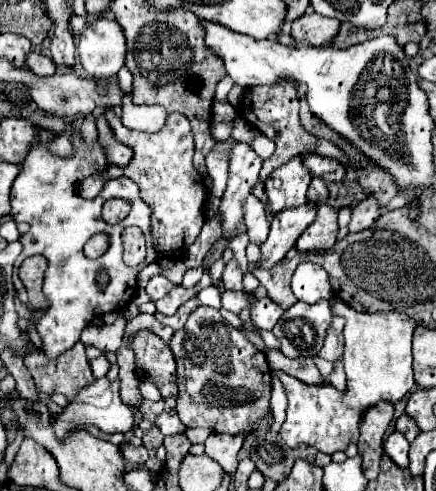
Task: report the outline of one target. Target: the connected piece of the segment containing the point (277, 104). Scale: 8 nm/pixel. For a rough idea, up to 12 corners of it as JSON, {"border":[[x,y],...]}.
{"border":[[291,80],[249,88],[241,116],[275,142],[261,180],[295,156],[343,160],[299,124]]}

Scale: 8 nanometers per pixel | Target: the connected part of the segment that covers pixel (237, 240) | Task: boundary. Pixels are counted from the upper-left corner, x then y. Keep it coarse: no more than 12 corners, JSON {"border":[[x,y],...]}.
{"border":[[247,233],[232,238],[228,247],[239,262],[243,274],[246,272]]}

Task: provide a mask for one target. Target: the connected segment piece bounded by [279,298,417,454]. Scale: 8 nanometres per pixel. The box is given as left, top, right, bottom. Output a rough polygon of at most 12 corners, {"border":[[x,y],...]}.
{"border":[[403,312],[345,318],[347,388],[279,372],[289,448],[345,452],[363,414],[413,386]]}

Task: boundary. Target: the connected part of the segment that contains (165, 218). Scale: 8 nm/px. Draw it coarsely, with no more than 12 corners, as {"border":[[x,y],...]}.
{"border":[[183,114],[161,132],[123,126],[135,152],[123,174],[153,208],[161,254],[185,252],[201,232],[207,200],[193,168],[195,140]]}

